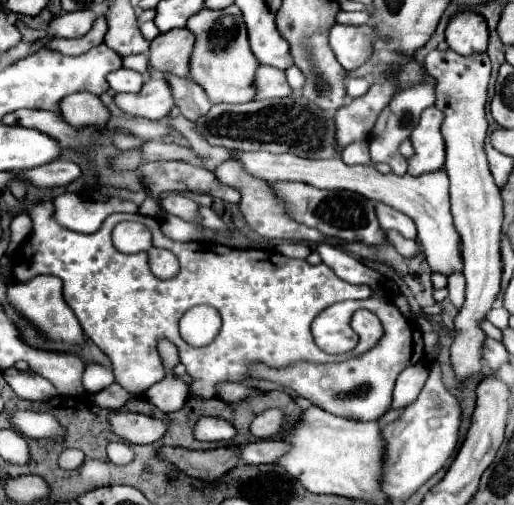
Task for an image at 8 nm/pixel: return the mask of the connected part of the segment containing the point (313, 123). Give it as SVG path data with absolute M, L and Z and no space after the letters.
M290 95L278 101L250 101L242 105L212 105L212 109L194 121L196 131L210 143L226 149L294 153L306 159L334 159L340 155L334 139L334 113L318 109L302 95Z

